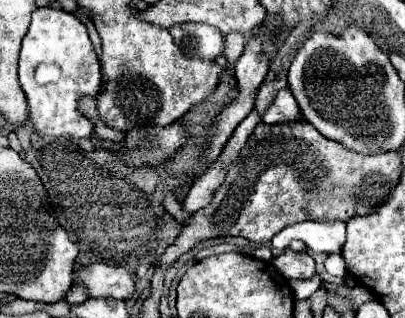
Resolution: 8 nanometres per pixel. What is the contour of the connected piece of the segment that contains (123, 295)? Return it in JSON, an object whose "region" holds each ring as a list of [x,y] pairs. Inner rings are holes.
{"region":[[[95,262],[89,266],[77,266],[73,282],[81,282],[89,298],[113,298],[127,302],[135,292],[135,272],[123,266],[109,266]]]}

